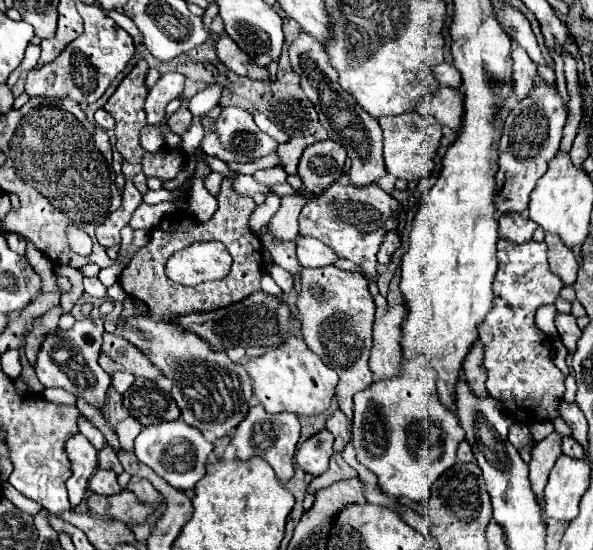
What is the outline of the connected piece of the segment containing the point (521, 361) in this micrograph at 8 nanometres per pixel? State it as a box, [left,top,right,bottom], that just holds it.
[478,240,564,420]

